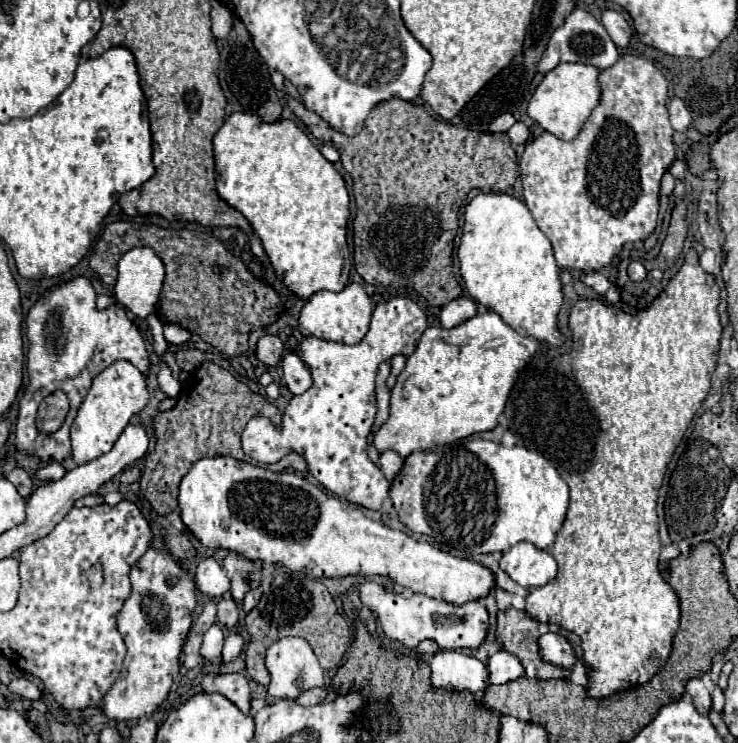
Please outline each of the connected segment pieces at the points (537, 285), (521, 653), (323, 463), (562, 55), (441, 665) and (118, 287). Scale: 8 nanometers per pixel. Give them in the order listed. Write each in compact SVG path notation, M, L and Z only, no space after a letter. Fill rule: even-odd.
M501 192L477 194L465 208L465 226L457 254L465 286L475 302L499 314L521 336L533 336L549 346L561 346L565 342L565 336L559 332L557 326L559 310L563 304L561 272L557 268L549 238L539 230L525 202Z
M509 608L505 612L497 612L497 640L505 650L519 656L525 666L525 676L529 678L567 678L571 670L563 670L551 664L545 664L539 658L537 638L545 632L553 630L551 624L543 624L523 610Z
M397 296L375 308L369 332L355 346L313 336L305 338L301 342L301 356L311 370L313 386L305 394L289 400L281 428L271 426L262 416L253 417L243 430L243 452L265 464L297 452L305 458L313 478L329 492L369 510L381 510L391 484L367 456L367 434L377 412L375 374L379 364L391 360L395 354L409 356L427 326L429 322L423 310L411 298Z
M575 8L567 18L565 18L565 24L559 26L549 44L547 44L547 50L537 66L537 72L541 74L547 74L549 70L553 70L557 64L561 62L581 62L581 64L593 64L601 70L613 66L619 58L619 52L617 52L617 46L613 44L613 40L609 38L607 30L603 28L601 22L597 22L587 10L583 8Z
M439 650L431 662L431 682L435 688L469 690L473 694L487 690L487 664L457 650Z
M133 248L127 254L123 254L119 260L119 278L113 290L113 300L123 304L135 316L147 318L157 310L163 278L165 278L165 268L159 256L151 248Z

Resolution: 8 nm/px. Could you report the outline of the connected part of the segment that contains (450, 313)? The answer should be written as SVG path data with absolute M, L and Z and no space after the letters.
M459 296L459 298L451 300L447 306L443 306L443 310L439 314L439 322L445 328L453 328L453 326L473 318L475 314L477 314L477 304L467 296Z

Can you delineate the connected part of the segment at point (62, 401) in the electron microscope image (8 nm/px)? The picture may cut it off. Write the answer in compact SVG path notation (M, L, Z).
M65 392L49 394L38 408L36 417L38 430L47 432L47 434L59 430L67 416L67 410L69 410L69 400L67 400Z

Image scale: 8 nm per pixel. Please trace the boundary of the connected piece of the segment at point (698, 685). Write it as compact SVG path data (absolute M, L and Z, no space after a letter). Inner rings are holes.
M699 678L689 680L689 682L687 682L687 694L689 694L693 706L697 708L697 712L703 714L703 716L707 716L709 710L711 710L711 694L709 694L709 690L705 688L705 684L703 684Z

